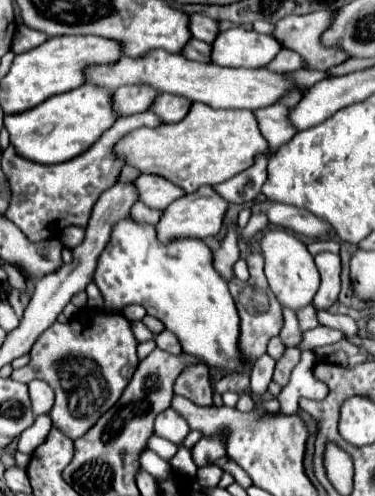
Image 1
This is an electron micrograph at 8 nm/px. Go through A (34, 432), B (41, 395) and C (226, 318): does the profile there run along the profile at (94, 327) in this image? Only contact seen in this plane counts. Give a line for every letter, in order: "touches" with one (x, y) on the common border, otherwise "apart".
A: touches (50, 420)
B: touches (50, 386)
C: touches (111, 312)

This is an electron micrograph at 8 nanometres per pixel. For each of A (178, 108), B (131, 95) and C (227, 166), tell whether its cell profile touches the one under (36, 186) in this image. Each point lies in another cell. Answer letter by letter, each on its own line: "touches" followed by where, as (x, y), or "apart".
A: touches (156, 114)
B: touches (132, 114)
C: touches (126, 134)

